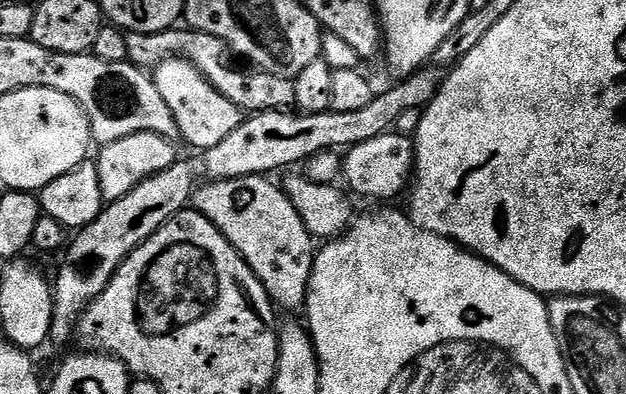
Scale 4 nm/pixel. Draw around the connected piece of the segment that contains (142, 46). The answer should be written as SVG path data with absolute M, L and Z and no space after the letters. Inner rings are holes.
M172 29L170 31L158 31L152 35L128 34L127 44L129 45L128 60L140 69L153 69L161 61L174 59L176 57L187 59L196 69L203 74L233 105L237 105L244 113L258 113L261 111L282 111L295 107L295 80L277 77L273 73L265 73L254 69L238 71L235 67L227 64L229 48L217 37L209 33L192 31L190 29Z

